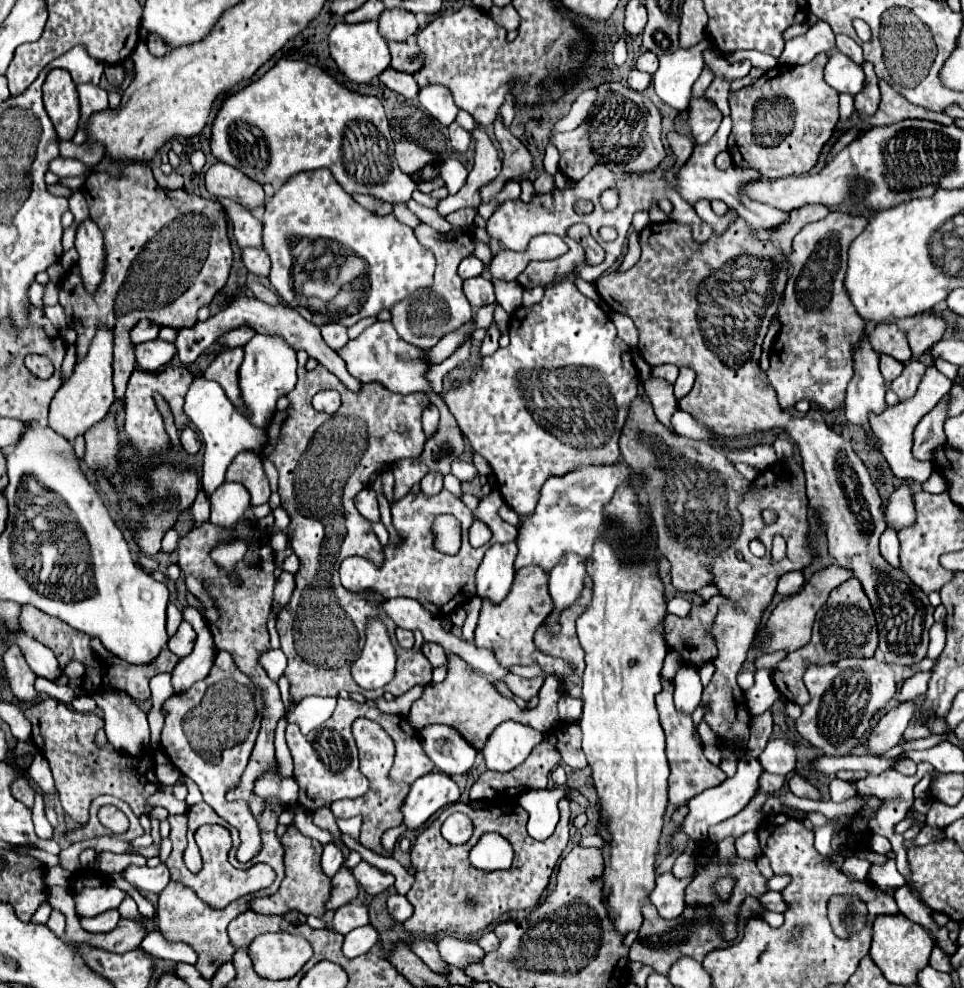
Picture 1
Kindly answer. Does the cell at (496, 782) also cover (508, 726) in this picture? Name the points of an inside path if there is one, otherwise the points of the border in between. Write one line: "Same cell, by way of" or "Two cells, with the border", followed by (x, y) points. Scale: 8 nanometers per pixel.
Two cells, with the border (487, 770), (504, 773), (511, 771), (511, 769), (516, 769), (527, 759), (533, 747), (544, 741)

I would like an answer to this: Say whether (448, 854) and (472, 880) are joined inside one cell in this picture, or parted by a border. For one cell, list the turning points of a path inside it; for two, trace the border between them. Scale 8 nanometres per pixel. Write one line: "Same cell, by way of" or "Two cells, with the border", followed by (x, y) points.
Same cell, by way of (459, 869)

